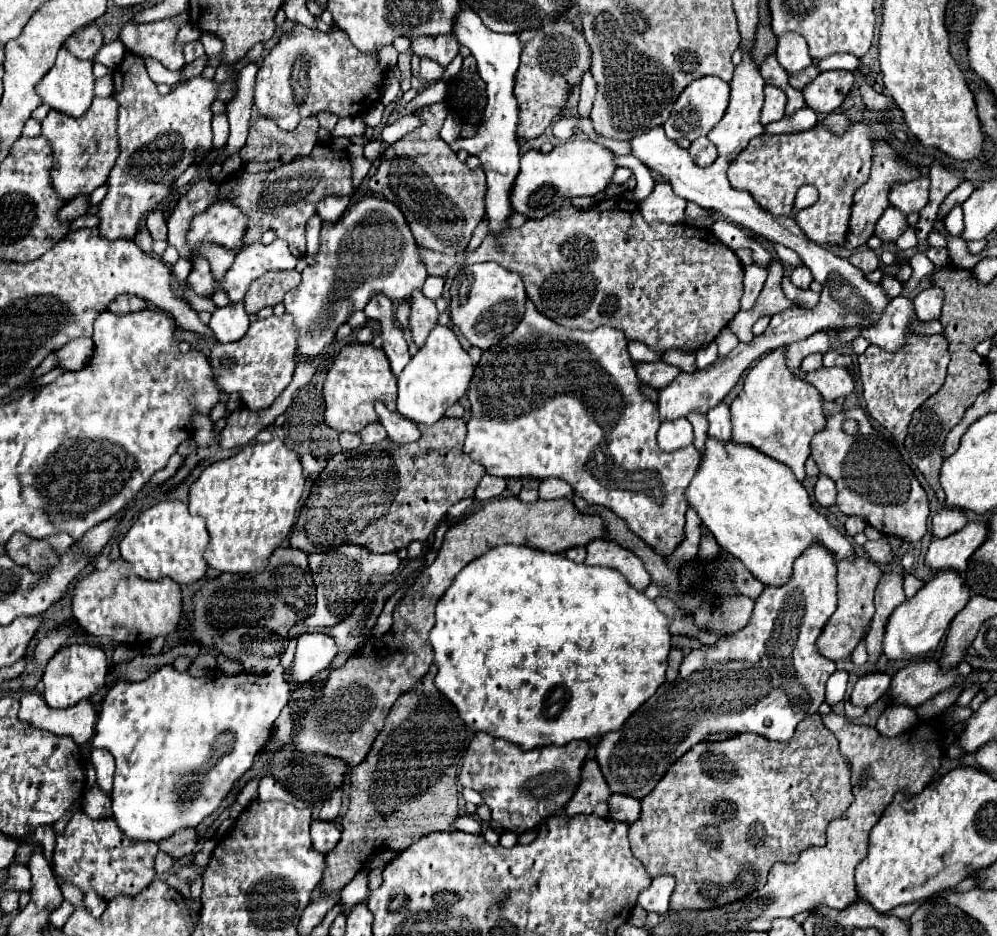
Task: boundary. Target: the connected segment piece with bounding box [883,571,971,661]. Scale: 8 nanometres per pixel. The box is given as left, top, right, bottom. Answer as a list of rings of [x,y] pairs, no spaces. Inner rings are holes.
[[[937,571],[931,581],[927,581],[915,597],[907,599],[901,603],[893,615],[889,617],[887,629],[885,629],[885,639],[883,639],[883,655],[889,657],[891,661],[897,659],[911,659],[921,653],[937,651],[949,623],[953,617],[969,603],[971,593],[965,587],[965,581],[959,573],[955,571]]]

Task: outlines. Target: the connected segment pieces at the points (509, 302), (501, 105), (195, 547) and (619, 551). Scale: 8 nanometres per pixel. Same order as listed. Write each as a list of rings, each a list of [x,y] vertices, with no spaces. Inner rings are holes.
[[[473,263],[459,269],[451,285],[451,319],[453,325],[479,349],[489,349],[493,343],[509,335],[521,321],[525,311],[525,287],[517,273],[507,271],[499,263]]]
[[[461,1],[461,9],[457,9],[457,19],[453,19],[453,37],[459,41],[459,45],[467,47],[471,55],[477,59],[477,69],[481,79],[487,85],[487,109],[483,123],[477,131],[477,135],[467,137],[467,139],[457,139],[449,147],[453,151],[469,151],[475,153],[481,163],[483,171],[487,175],[487,191],[485,191],[485,219],[489,221],[489,233],[491,235],[501,235],[509,225],[507,219],[513,215],[511,209],[511,191],[513,183],[519,175],[519,147],[517,147],[517,101],[513,95],[513,79],[519,69],[519,55],[521,55],[521,41],[517,35],[499,35],[491,29],[487,29],[481,21],[481,17],[469,9]]]
[[[163,501],[139,515],[119,547],[123,561],[131,563],[137,577],[149,581],[169,577],[179,585],[187,585],[199,581],[207,571],[207,563],[203,559],[207,543],[209,533],[205,529],[205,521],[197,515],[191,515],[187,503]]]
[[[607,539],[591,541],[587,545],[585,565],[601,565],[601,567],[617,569],[637,591],[645,591],[647,585],[651,583],[651,577],[645,571],[641,559],[629,549],[617,545],[615,541],[607,541]]]

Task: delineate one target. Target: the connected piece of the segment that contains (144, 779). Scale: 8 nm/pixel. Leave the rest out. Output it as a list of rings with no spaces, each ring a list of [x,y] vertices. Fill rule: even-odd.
[[[165,665],[159,671],[151,673],[145,681],[139,681],[139,683],[129,681],[129,679],[117,679],[117,683],[109,689],[109,693],[103,699],[101,710],[98,713],[95,735],[93,741],[91,741],[93,747],[103,747],[115,757],[117,769],[115,769],[115,779],[113,779],[113,789],[111,789],[111,809],[113,809],[113,819],[117,821],[117,827],[131,839],[155,841],[155,843],[159,843],[163,839],[169,839],[169,835],[173,835],[179,829],[197,827],[207,815],[211,815],[221,805],[221,801],[227,797],[227,793],[235,785],[235,781],[241,779],[243,773],[251,767],[255,755],[267,743],[275,719],[279,717],[281,709],[287,705],[289,693],[291,693],[291,685],[285,681],[285,669],[281,665],[275,671],[265,673],[265,675],[239,673],[235,677],[227,677],[221,671],[209,671],[201,677],[193,677],[187,671],[183,671],[183,673],[177,671],[173,665]]]

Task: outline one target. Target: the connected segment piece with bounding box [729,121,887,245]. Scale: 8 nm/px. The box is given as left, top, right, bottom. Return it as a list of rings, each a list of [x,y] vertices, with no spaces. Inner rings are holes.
[[[853,123],[843,137],[833,135],[823,127],[813,127],[799,133],[785,135],[757,135],[749,141],[745,151],[739,153],[737,163],[729,167],[729,181],[737,191],[747,191],[767,213],[791,217],[797,189],[811,183],[819,191],[815,205],[801,209],[793,215],[807,239],[819,245],[837,245],[845,241],[853,205],[853,193],[867,183],[871,169],[871,135],[887,137],[887,123]]]

